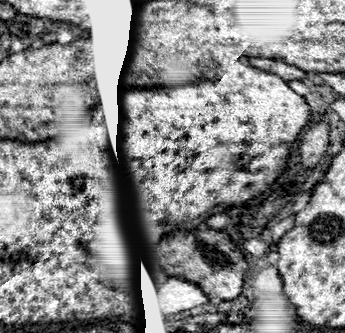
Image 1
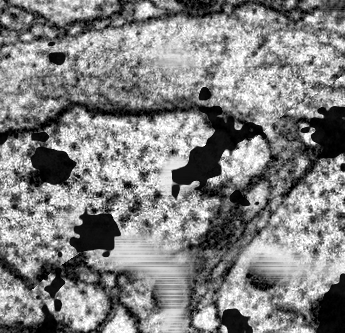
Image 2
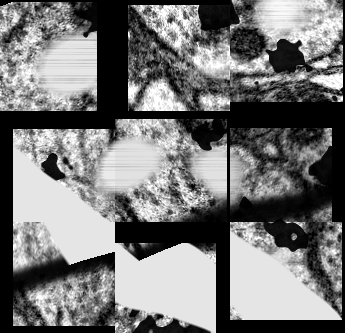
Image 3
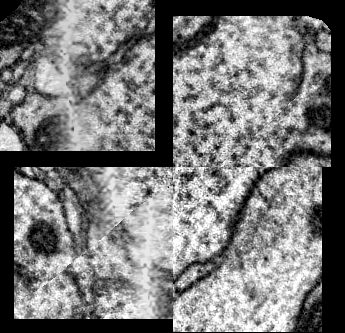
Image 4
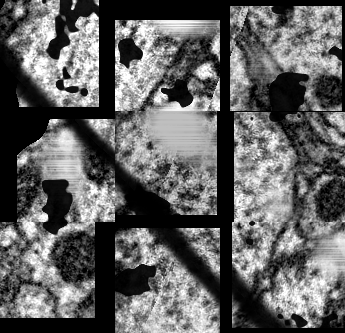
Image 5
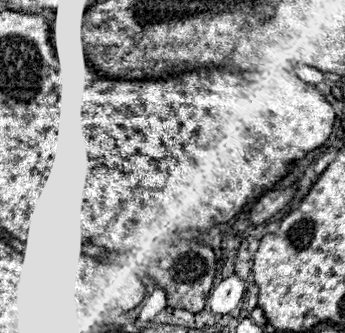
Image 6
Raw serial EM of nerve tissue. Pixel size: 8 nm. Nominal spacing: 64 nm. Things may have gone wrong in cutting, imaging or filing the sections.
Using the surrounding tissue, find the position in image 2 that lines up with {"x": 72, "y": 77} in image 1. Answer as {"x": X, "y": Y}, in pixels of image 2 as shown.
{"x": 46, "y": 72}

